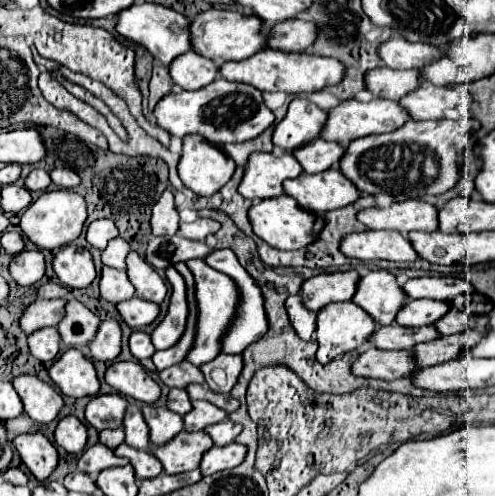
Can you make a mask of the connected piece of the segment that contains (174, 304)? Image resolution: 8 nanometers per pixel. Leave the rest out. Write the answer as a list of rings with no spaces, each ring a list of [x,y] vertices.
[[[174,267],[166,269],[166,277],[172,285],[172,297],[170,297],[170,307],[168,307],[164,321],[152,333],[152,343],[156,349],[174,347],[174,343],[178,343],[178,339],[184,335],[186,321],[188,321],[186,283]]]

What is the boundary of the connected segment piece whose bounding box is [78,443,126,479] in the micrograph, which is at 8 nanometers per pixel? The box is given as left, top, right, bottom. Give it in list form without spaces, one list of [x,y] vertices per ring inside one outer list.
[[[96,443],[94,447],[86,449],[84,455],[80,457],[80,461],[78,461],[78,471],[88,473],[90,477],[96,479],[104,469],[122,467],[122,465],[126,465],[126,459],[116,457],[112,449],[108,449],[108,447],[102,445],[102,443]]]

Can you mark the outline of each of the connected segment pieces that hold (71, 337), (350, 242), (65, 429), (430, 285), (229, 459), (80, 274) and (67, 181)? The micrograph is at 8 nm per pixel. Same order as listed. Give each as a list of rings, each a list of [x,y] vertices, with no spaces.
[[[72,299],[66,305],[66,317],[58,325],[60,337],[68,347],[86,347],[96,337],[100,319],[80,301]]]
[[[364,231],[358,235],[348,235],[342,241],[342,253],[360,261],[416,261],[418,253],[414,251],[408,237],[398,231]]]
[[[70,415],[58,423],[54,437],[56,437],[56,445],[64,447],[68,453],[80,453],[86,447],[88,431],[80,419]]]
[[[420,277],[410,279],[402,287],[408,299],[436,299],[436,301],[454,301],[458,295],[466,295],[472,285],[466,279],[458,277]]]
[[[230,443],[226,447],[216,447],[214,445],[202,457],[200,471],[202,471],[202,475],[212,475],[212,473],[224,471],[224,469],[234,469],[244,461],[246,453],[248,453],[248,447],[240,445],[240,443]]]
[[[66,245],[62,247],[54,261],[52,267],[60,279],[62,285],[66,287],[88,287],[96,279],[96,267],[94,259],[88,249],[76,247],[76,245]]]
[[[54,169],[50,173],[50,177],[52,177],[52,183],[56,187],[66,187],[66,189],[72,189],[72,187],[80,185],[80,181],[82,181],[80,175],[76,171],[72,171],[72,169]]]

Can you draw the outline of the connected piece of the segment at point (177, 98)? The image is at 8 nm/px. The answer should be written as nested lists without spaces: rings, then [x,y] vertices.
[[[216,79],[214,83],[198,91],[172,91],[158,101],[154,117],[156,123],[170,135],[184,137],[190,133],[198,133],[218,147],[226,143],[242,143],[256,139],[274,123],[274,113],[264,105],[262,91],[246,83],[232,83],[226,79]]]

